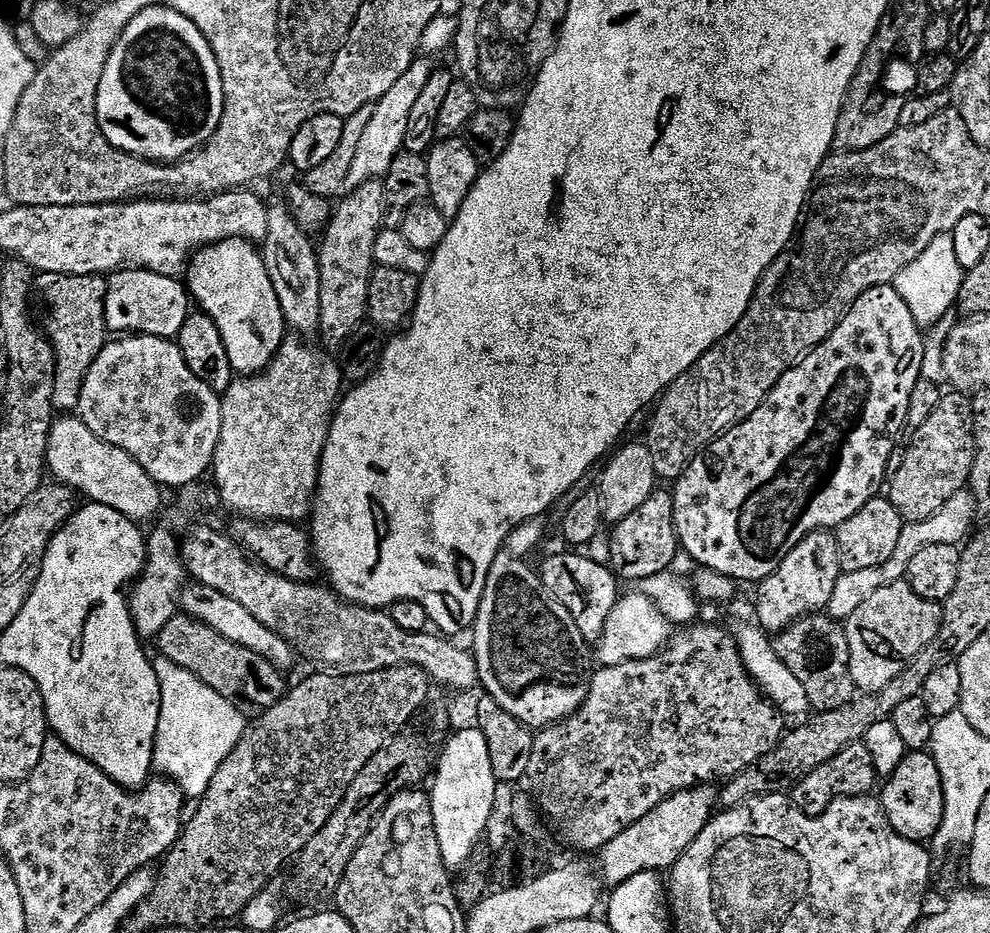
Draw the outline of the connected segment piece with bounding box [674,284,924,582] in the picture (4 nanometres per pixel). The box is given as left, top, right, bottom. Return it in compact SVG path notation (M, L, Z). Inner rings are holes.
M892 284L874 286L866 290L852 304L852 309L846 315L847 323L838 331L836 337L829 344L816 353L816 356L807 356L802 367L795 373L796 380L785 378L772 388L772 392L764 404L754 414L735 428L728 429L724 435L712 441L703 454L684 469L683 476L675 481L676 508L674 504L674 527L679 543L697 560L701 569L716 572L720 576L727 576L733 582L740 580L753 580L759 582L767 578L780 567L780 563L803 542L812 532L821 530L836 530L853 516L862 510L877 495L876 492L885 483L889 475L888 463L892 460L892 447L896 444L896 435L905 431L908 422L908 410L910 398L914 394L914 386L922 379L920 372L924 368L924 336L921 325L916 323L914 314L910 314L910 306L898 294L898 290ZM812 434L820 434L820 448L812 448Z

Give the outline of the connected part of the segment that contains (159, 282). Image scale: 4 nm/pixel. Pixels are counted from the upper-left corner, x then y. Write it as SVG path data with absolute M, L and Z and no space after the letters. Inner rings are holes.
M121 270L111 277L108 285L105 300L107 327L113 333L132 332L141 336L176 338L190 319L188 304L190 293L177 277L147 270Z

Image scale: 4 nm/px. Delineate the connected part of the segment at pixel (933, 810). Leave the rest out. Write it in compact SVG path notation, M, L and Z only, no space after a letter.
M909 751L898 770L887 777L884 793L878 796L884 813L896 832L907 840L931 842L942 826L944 817L944 779L936 765L935 755Z

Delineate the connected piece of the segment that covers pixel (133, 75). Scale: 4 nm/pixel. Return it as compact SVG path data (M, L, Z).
M144 8L142 14L132 16L132 21L128 28L123 29L119 33L120 41L112 44L112 53L106 70L102 74L102 82L98 90L98 106L96 113L100 119L100 129L102 134L115 148L126 152L129 155L141 156L151 162L173 162L183 160L189 154L201 149L218 130L220 119L222 118L224 108L223 96L223 78L220 73L220 63L214 54L214 50L210 46L210 42L202 34L202 30L198 30L198 26L194 22L190 22L190 18L186 18L181 12L176 12L172 8Z

